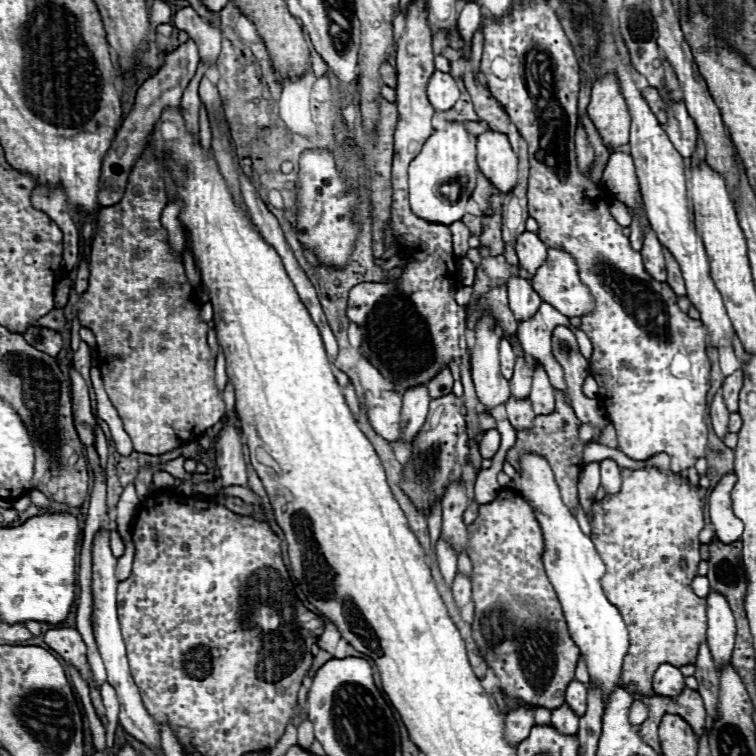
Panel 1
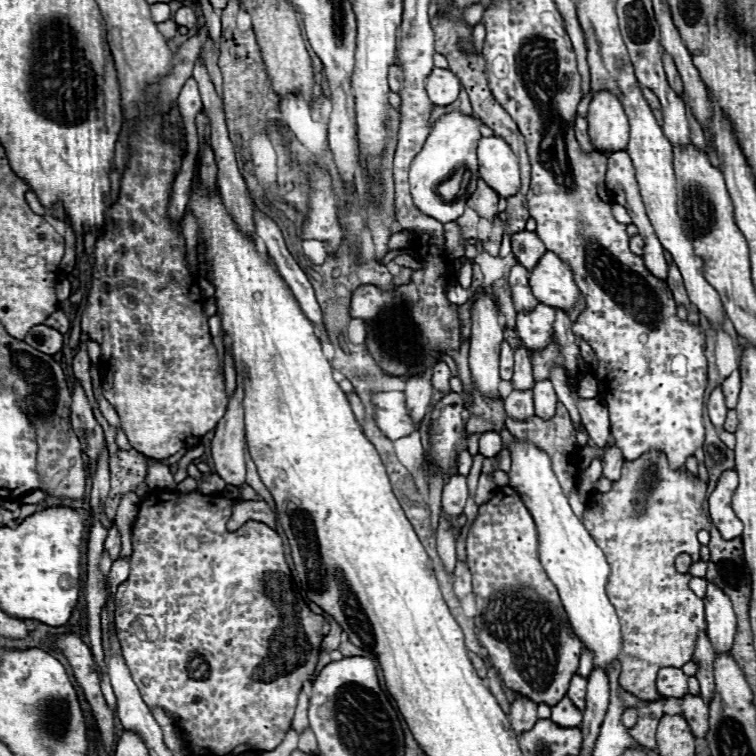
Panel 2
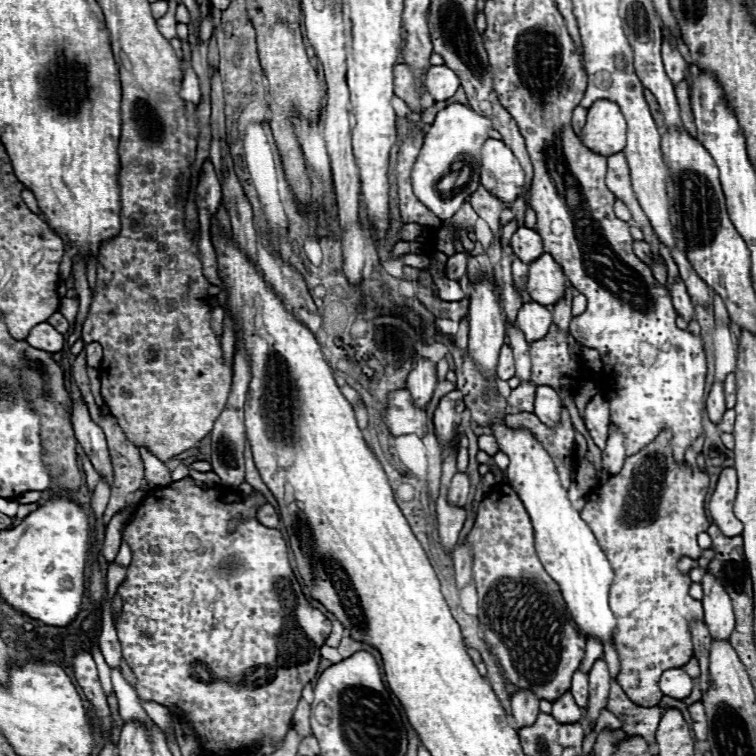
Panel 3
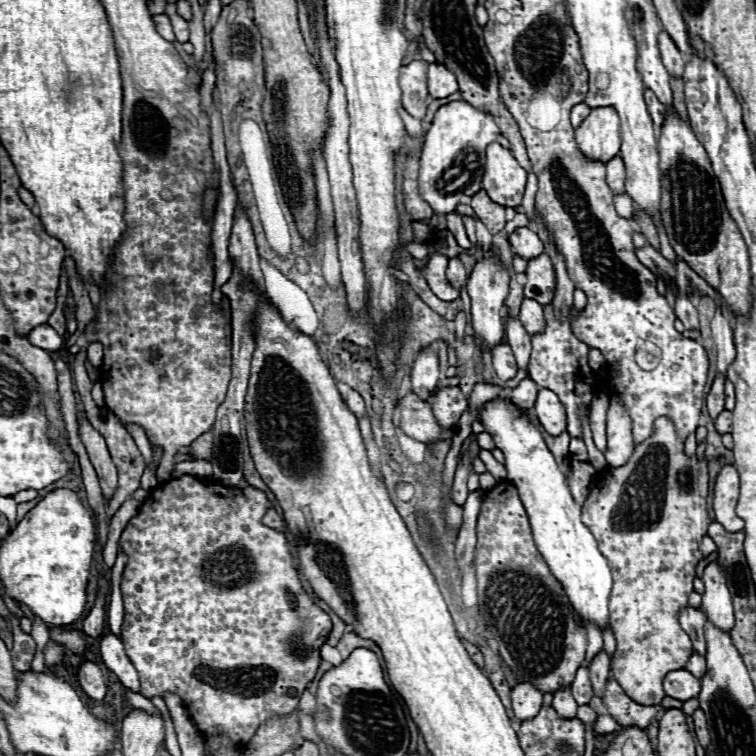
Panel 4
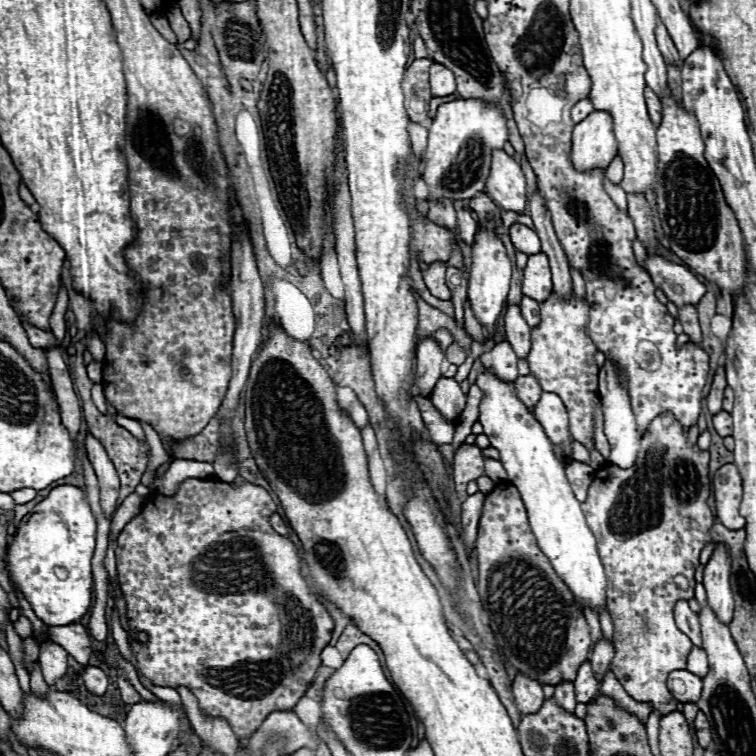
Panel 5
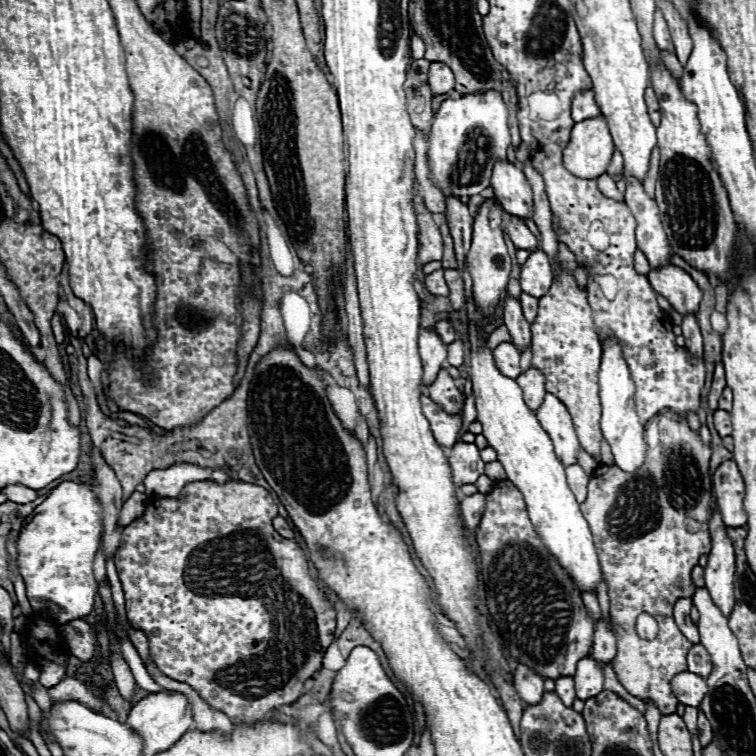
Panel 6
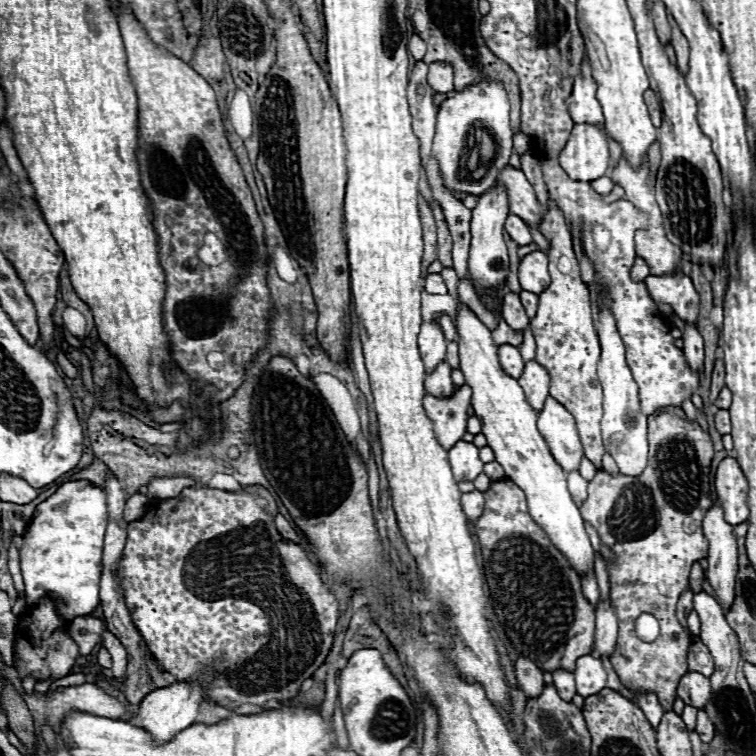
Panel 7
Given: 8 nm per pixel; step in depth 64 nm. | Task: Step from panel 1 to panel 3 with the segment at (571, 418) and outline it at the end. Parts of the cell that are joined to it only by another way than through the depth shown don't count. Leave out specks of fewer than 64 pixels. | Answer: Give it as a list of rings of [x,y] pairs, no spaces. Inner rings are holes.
[[[562,408],[560,422],[554,428],[542,424],[534,414],[506,414],[506,424],[510,428],[530,430],[536,436],[536,440],[544,446],[544,450],[552,456],[562,486],[570,488],[572,474],[574,474],[574,450],[572,450],[574,428],[570,424],[568,410]]]

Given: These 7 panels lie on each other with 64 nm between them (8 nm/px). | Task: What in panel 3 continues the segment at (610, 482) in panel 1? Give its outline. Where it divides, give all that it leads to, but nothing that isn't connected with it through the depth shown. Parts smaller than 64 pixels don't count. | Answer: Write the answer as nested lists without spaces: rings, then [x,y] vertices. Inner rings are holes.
[[[612,424],[610,426],[610,436],[606,442],[606,448],[602,450],[602,464],[608,474],[618,474],[622,470],[622,464],[626,460],[626,450],[624,450],[624,436],[618,432],[618,428]]]

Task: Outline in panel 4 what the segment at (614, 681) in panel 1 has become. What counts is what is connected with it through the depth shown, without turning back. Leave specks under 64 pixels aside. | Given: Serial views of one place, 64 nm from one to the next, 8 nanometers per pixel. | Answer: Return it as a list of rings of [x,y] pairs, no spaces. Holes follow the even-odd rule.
[[[504,398],[488,402],[482,410],[480,420],[486,432],[494,438],[496,448],[504,452],[508,480],[516,486],[524,502],[538,552],[542,554],[554,578],[562,584],[582,624],[592,622],[600,630],[604,630],[610,624],[608,596],[612,590],[612,572],[606,558],[600,554],[598,542],[594,540],[592,532],[580,520],[580,506],[572,500],[564,474],[560,472],[554,456],[546,448],[542,434],[536,426],[528,422],[522,412],[512,410],[512,404]]]

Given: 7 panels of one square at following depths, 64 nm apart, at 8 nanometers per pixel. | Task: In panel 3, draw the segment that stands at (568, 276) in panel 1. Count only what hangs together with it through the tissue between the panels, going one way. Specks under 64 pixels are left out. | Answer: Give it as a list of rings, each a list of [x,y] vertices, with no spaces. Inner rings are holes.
[[[542,254],[530,264],[526,288],[534,302],[542,306],[554,306],[558,300],[562,300],[562,296],[566,296],[570,282],[562,266],[550,254]]]

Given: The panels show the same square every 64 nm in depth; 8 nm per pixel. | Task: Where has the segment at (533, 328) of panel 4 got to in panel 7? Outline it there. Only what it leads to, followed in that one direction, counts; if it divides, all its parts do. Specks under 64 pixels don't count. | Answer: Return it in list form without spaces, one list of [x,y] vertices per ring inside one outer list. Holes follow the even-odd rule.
[[[522,290],[522,292],[520,292],[520,300],[522,300],[524,308],[526,308],[528,318],[532,318],[532,316],[536,314],[536,308],[538,308],[538,296],[536,296],[536,294],[532,294],[532,292]]]

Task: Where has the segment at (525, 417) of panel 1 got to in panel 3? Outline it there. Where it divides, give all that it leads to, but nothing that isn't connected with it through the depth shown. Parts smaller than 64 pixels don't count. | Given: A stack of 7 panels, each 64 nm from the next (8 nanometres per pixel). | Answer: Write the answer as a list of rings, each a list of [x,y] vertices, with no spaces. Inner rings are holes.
[[[530,382],[520,384],[508,396],[508,406],[512,408],[512,412],[532,412],[534,410],[534,394],[536,394],[534,384],[530,384]]]

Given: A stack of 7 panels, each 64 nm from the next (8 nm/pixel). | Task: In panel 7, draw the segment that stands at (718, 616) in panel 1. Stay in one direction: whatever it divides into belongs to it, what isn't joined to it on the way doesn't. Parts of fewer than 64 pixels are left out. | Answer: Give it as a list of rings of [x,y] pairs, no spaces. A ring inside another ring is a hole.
[[[716,504],[706,512],[704,536],[710,542],[706,578],[714,588],[714,596],[724,610],[734,602],[734,582],[738,572],[738,552],[732,526],[724,520],[724,510]]]

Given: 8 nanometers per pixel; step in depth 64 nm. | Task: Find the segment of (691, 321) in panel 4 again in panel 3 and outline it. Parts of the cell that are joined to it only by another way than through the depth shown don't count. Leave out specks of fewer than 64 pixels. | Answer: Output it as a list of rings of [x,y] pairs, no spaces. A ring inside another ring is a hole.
[[[680,276],[674,278],[674,284],[672,284],[670,292],[672,292],[672,300],[674,300],[676,312],[682,314],[686,322],[692,320],[692,318],[694,318],[694,304],[692,304],[692,300],[690,300],[690,296],[688,296],[688,292],[686,292],[686,286],[684,286],[684,282],[680,280]]]

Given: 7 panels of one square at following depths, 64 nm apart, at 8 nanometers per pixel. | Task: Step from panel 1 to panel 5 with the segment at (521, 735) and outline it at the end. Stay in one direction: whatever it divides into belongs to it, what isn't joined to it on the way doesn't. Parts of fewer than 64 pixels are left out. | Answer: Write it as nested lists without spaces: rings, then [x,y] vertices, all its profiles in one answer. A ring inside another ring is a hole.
[[[518,674],[514,684],[512,684],[512,692],[514,692],[514,702],[518,706],[518,712],[522,716],[526,714],[534,714],[542,702],[544,702],[544,694],[542,694],[542,684],[538,684],[536,680]]]

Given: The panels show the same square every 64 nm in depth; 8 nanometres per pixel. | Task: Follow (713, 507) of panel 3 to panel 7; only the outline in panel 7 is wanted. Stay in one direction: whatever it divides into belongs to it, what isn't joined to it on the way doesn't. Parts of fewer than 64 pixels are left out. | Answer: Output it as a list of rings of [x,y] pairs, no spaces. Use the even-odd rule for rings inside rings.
[[[726,458],[720,462],[716,472],[716,494],[718,502],[724,508],[724,518],[728,524],[736,526],[748,520],[748,482],[734,458]]]

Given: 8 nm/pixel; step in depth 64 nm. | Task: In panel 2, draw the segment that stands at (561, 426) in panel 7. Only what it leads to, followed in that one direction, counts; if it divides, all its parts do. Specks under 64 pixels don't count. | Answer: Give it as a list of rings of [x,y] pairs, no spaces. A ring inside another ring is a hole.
[[[538,380],[538,382],[534,382],[532,394],[534,394],[536,416],[540,416],[540,418],[552,418],[554,412],[556,412],[558,398],[556,398],[556,392],[554,392],[550,380]]]

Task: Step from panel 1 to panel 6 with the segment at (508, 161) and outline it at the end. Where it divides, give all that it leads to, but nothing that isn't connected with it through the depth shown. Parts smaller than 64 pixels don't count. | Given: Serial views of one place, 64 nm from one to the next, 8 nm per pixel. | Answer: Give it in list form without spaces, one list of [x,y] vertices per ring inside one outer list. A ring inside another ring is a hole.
[[[498,160],[492,170],[490,188],[494,190],[494,198],[498,200],[498,204],[508,214],[520,218],[532,216],[532,190],[524,172],[516,164],[508,160]]]

